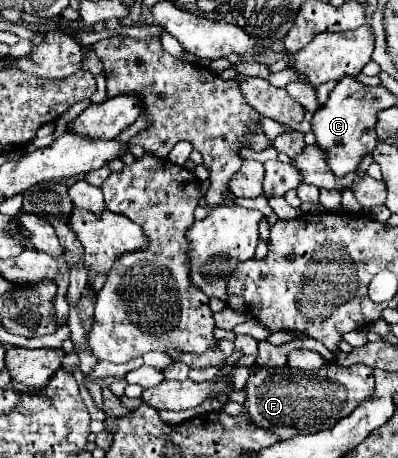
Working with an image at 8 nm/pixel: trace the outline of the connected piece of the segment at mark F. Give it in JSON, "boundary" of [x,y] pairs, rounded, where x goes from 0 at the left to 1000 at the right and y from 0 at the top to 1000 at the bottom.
{"boundary":[[[819,795],[804,808],[749,808],[729,799],[648,808],[618,834],[618,882],[628,913],[643,930],[673,934],[719,961],[739,948],[774,948],[829,934],[854,913],[884,904],[905,878],[935,869],[940,821],[935,803],[889,795],[859,803],[849,795]]]}

